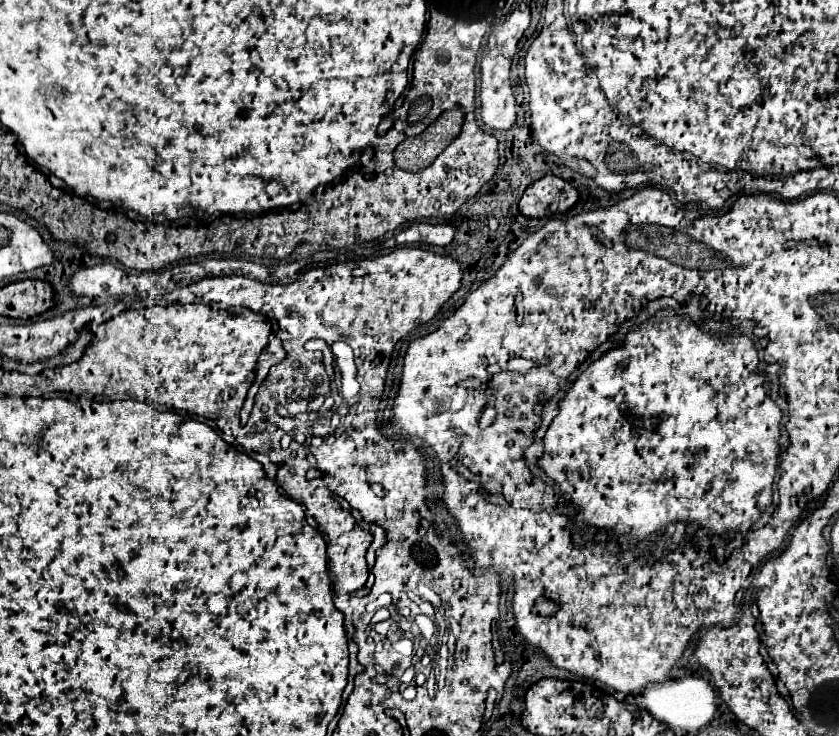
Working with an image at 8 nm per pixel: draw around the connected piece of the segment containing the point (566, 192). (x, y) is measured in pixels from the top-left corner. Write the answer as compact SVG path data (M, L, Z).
M543 176L523 192L519 212L527 218L543 218L567 212L577 202L577 190L557 176Z

